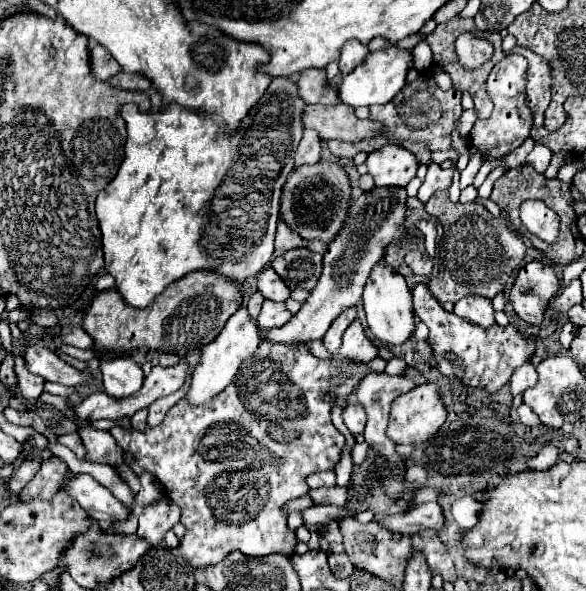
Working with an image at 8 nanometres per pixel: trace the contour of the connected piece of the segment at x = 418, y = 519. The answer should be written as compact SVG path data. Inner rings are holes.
M438 501L432 503L424 503L418 505L406 513L396 513L396 515L388 515L380 521L382 525L390 527L390 531L398 531L398 533L406 533L406 535L414 535L420 529L434 529L440 531L446 523L442 507Z

